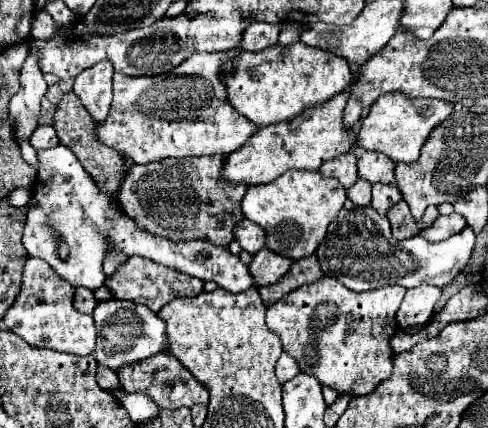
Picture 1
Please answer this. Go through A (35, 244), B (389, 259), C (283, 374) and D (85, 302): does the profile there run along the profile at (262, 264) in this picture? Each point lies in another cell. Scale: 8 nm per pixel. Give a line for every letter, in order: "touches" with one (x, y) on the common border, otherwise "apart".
A: touches (250, 275)
B: apart
C: apart
D: apart

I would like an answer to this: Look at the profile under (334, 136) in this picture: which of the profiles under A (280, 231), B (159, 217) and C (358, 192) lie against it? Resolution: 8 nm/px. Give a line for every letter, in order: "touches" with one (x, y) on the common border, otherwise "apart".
A: touches (282, 174)
B: touches (227, 181)
C: apart

